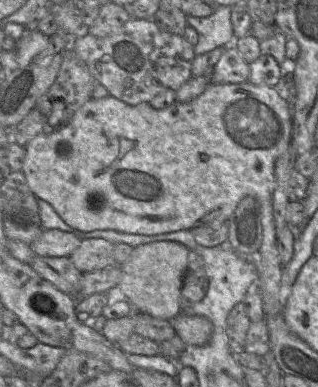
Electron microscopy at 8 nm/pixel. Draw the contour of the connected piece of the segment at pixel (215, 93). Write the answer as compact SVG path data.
M249 80L236 84L209 85L195 99L189 102L175 100L164 109L154 109L149 102L129 105L109 94L101 99L91 98L83 104L64 128L51 134L40 134L32 138L25 146L26 155L22 171L35 196L51 204L67 225L84 233L95 230L115 230L129 234L158 235L191 230L201 226L218 228L223 223L228 222L242 198L245 196L254 197L260 205L263 227L263 242L259 253L254 257L254 263L258 272L258 290L263 302L264 317L266 317L266 314L276 314L282 309L284 311L284 297L282 296L282 272L284 268L280 263L277 250L273 194L276 188L276 161L290 147L292 131L292 107L289 102L281 97L276 88L267 85L254 85Z

